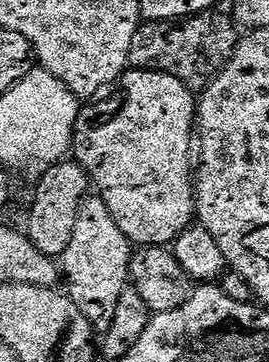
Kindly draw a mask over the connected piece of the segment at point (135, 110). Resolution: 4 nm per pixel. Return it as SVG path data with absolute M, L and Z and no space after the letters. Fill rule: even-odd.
M127 70L120 80L121 87L122 104L111 115L102 115L98 107L86 105L81 108L75 121L72 155L90 176L97 198L108 205L112 221L120 225L120 233L124 233L131 244L138 247L165 247L173 244L174 238L196 219L192 174L196 95L185 83L163 71Z

